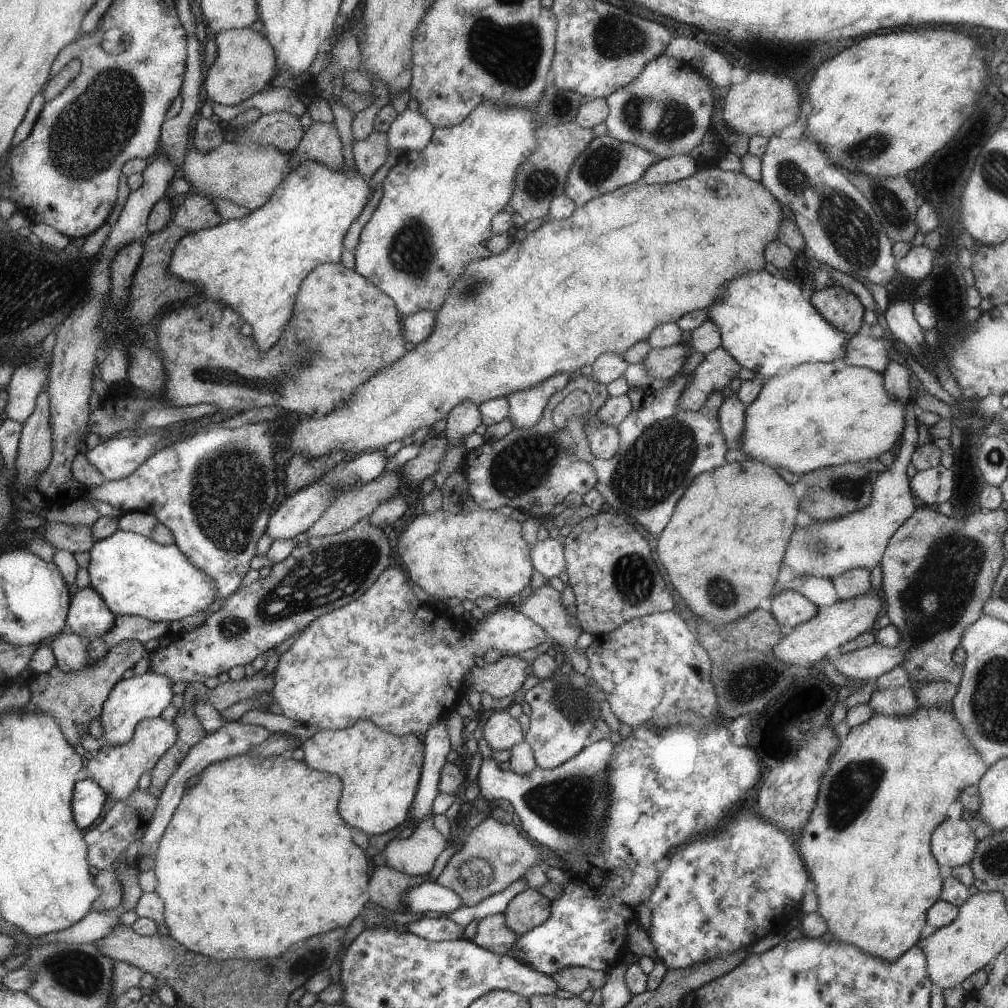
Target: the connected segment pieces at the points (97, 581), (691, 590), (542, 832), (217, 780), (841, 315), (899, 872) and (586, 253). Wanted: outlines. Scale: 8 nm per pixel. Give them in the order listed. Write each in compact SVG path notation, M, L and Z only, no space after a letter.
M119 529L113 536L97 541L90 556L90 586L118 617L141 616L170 623L203 612L217 598L211 578L197 570L175 544L160 545L148 537Z
M755 461L725 462L717 468L700 472L697 480L692 480L693 488L681 495L677 508L673 510L673 520L665 525L665 532L657 538L655 552L665 568L671 586L687 608L709 624L719 626L757 608L761 598L767 598L771 586L777 580L779 562L793 532L793 518L797 500L787 482L783 482L777 471L767 464Z
M483 738L477 740L478 751L481 754L481 764L477 775L480 799L491 801L503 798L513 806L515 821L518 829L527 836L532 843L540 846L548 852L597 852L601 844L601 828L607 820L607 808L609 808L609 786L607 786L607 764L611 760L613 743L609 739L587 743L583 751L579 751L572 759L566 760L551 770L543 770L535 765L533 772L527 776L517 776L513 771L505 770L499 762L491 758L494 750L487 746Z
M250 753L207 764L198 774L198 782L183 792L153 853L152 869L156 880L154 891L163 901L163 922L171 937L191 952L213 960L225 960L225 958L259 960L259 958L279 956L295 942L300 943L301 940L315 936L319 932L343 928L348 926L353 918L357 918L365 902L369 900L369 892L367 892L369 862L363 850L351 842L349 828L337 814L341 782L336 774L313 770L297 755L254 756Z
M829 285L821 290L815 289L809 300L812 300L817 312L819 312L829 324L833 324L833 328L837 328L839 332L845 332L845 334L857 333L857 328L861 326L861 318L863 318L863 306L859 304L857 296L845 292L843 287Z
M918 706L914 714L909 716L885 716L885 714L872 714L869 720L853 726L849 729L847 736L842 739L833 752L833 756L827 762L827 770L819 780L817 796L813 810L809 814L807 824L803 826L799 835L799 852L805 862L805 868L809 870L809 878L813 880L813 892L817 894L817 910L819 916L827 922L826 937L835 942L855 946L857 950L881 958L885 962L893 962L899 959L908 948L919 942L919 934L925 922L928 908L940 898L941 883L944 875L942 868L937 864L936 858L932 855L931 840L933 831L945 820L945 808L959 798L965 786L976 786L984 772L988 770L981 756L969 746L969 738L957 724L953 710L945 706Z
M715 163L711 166L700 166L698 171L691 176L671 183L649 185L639 182L631 183L591 199L579 208L574 208L567 218L547 218L539 228L529 232L523 240L514 241L499 254L471 260L465 270L461 272L461 276L449 288L444 303L435 312L435 326L437 328L433 327L433 336L429 336L429 340L423 340L419 346L415 345L411 352L405 352L405 356L401 356L401 360L393 362L387 368L377 370L369 380L365 380L365 384L361 384L357 390L353 390L351 400L335 406L331 412L326 412L325 416L321 416L321 418L313 417L303 420L303 422L297 422L291 428L289 442L285 444L285 448L299 452L299 456L305 456L309 460L317 458L317 456L327 456L329 452L337 452L337 450L341 450L344 457L380 450L394 440L401 440L405 436L412 435L419 428L430 428L431 424L444 419L453 407L465 400L480 405L481 402L491 400L491 398L506 397L511 392L527 390L557 372L571 374L571 372L579 371L581 366L591 365L604 353L613 352L613 354L622 355L635 343L645 341L656 326L677 322L686 312L706 309L719 297L725 284L729 284L729 280L735 278L737 272L740 275L745 272L763 270L765 247L777 239L777 232L780 231L783 219L780 202L760 181L751 180L741 172L721 170Z

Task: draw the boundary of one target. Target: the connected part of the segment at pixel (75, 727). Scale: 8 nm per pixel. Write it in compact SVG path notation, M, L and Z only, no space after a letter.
M125 639L112 647L111 652L89 664L79 672L63 672L59 665L53 666L51 672L37 674L35 680L27 685L32 693L30 701L25 706L37 713L47 713L59 722L67 740L75 746L81 742L83 734L89 732L93 720L102 715L105 702L111 695L113 687L120 682L127 668L132 668L135 662L147 654L143 644L137 640Z

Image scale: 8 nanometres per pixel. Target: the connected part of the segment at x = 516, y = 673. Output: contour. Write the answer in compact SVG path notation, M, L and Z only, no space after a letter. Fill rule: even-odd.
M501 655L495 662L473 668L468 676L470 691L485 691L493 698L513 694L521 688L527 675L528 663L515 655Z

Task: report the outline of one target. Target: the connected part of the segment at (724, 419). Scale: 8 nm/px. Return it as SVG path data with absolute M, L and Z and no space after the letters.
M733 394L725 397L724 403L720 404L720 430L729 448L739 448L743 436L743 424L745 424L745 407Z

